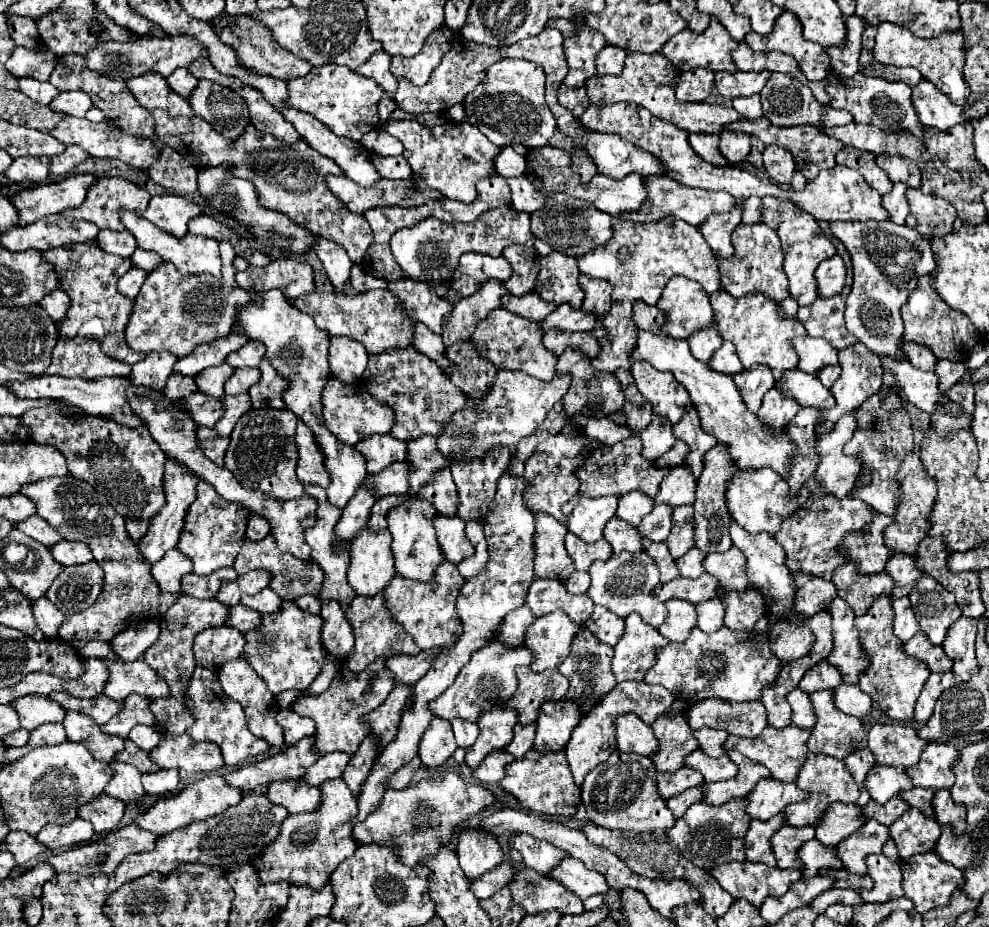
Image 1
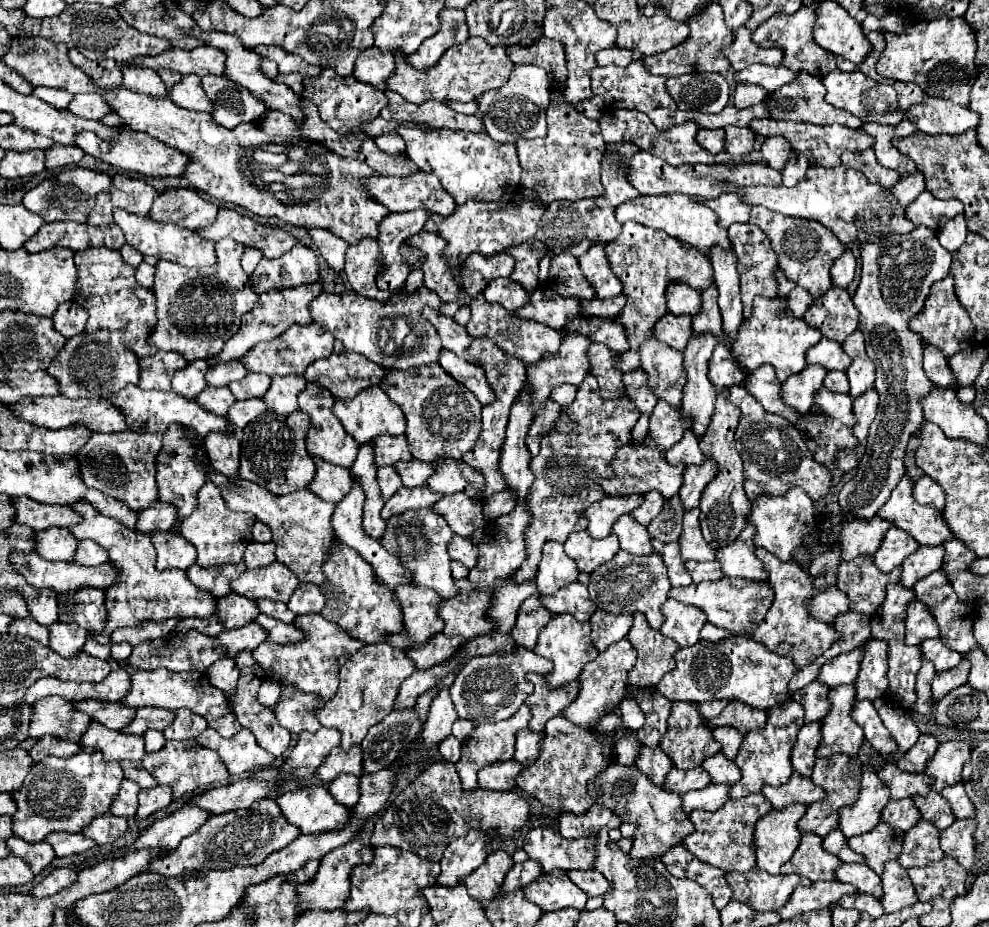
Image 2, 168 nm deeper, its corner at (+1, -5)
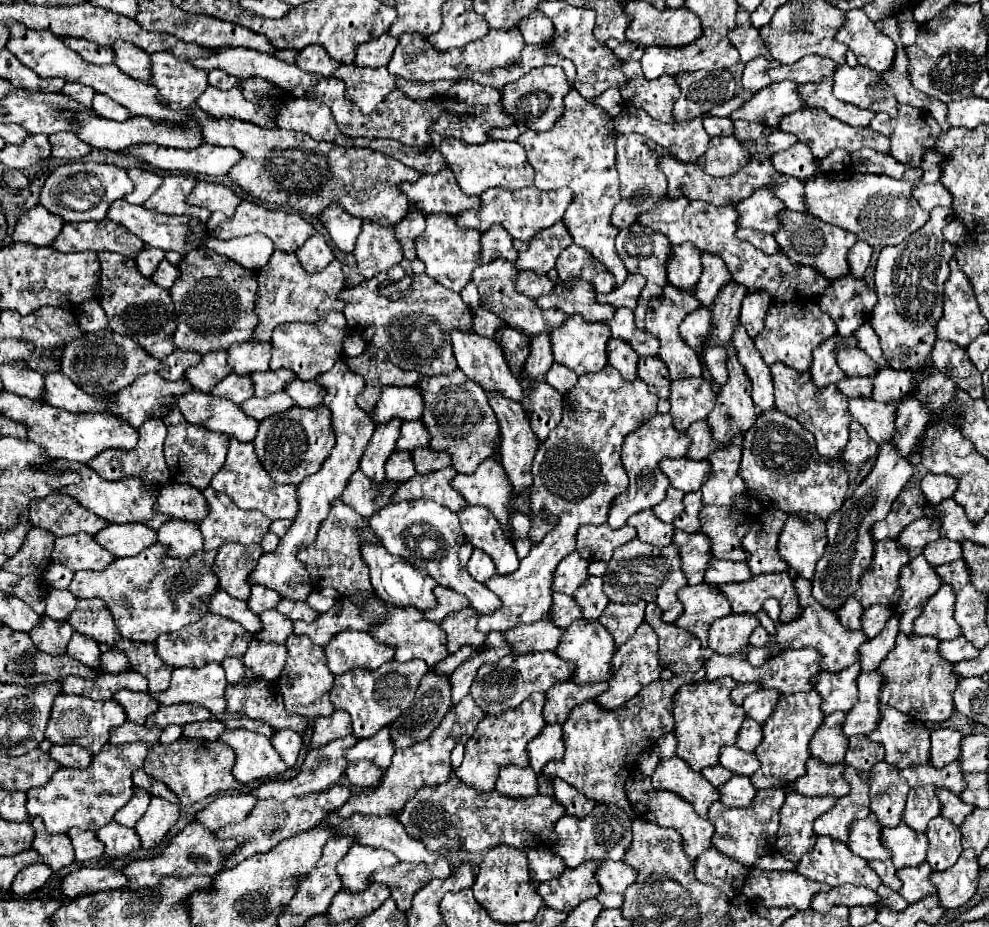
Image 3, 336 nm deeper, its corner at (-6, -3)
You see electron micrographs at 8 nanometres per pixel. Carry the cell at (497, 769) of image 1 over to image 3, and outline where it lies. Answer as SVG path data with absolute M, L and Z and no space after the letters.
M505 766L499 772L495 790L509 798L531 798L539 792L537 774L531 768L519 766Z

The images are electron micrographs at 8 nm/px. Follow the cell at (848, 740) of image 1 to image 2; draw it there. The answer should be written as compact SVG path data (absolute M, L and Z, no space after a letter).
M850 684L850 686L830 688L828 700L832 702L832 708L828 716L822 720L822 730L820 730L822 738L816 756L818 758L834 754L856 756L864 742L864 732L860 732L860 726L850 716L850 710L856 700L854 686Z

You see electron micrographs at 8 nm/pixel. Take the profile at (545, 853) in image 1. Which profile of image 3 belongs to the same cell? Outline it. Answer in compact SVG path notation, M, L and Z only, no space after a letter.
M595 806L591 814L585 818L579 816L563 816L555 824L551 850L559 854L569 868L579 866L585 860L623 860L625 848L631 844L631 816L617 806Z

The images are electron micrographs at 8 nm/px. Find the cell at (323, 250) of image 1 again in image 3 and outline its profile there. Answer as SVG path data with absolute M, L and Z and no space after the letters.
M331 202L323 214L319 214L319 220L327 228L333 244L343 252L353 252L355 240L361 232L361 218L355 218L347 214L337 202Z

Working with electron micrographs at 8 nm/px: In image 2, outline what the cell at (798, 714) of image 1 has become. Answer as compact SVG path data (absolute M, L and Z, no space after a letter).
M816 680L794 692L792 698L800 700L800 704L804 704L804 722L822 720L828 714L830 702L828 702L826 694L828 694L828 686L816 682Z

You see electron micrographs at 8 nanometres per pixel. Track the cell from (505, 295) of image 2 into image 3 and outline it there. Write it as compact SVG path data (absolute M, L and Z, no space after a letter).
M531 270L519 272L519 278L517 278L517 290L527 294L529 298L539 298L543 294L549 294L553 290L553 286L555 286L555 282L549 280L549 276L531 274Z

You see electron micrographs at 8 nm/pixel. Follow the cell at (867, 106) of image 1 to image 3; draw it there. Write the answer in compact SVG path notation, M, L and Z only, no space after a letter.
M843 64L837 68L833 82L835 98L859 108L869 108L873 112L887 112L889 116L897 114L897 100L893 90L875 70L865 66L849 68Z

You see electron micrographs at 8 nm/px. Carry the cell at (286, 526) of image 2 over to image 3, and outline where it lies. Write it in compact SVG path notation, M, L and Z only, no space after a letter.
M339 498L333 502L333 508L327 516L327 522L321 524L319 534L315 542L299 552L299 560L309 570L309 576L317 588L335 588L339 594L355 594L359 590L371 592L369 572L361 558L361 546L363 544L381 544L375 532L371 530L369 522L363 520L355 510L351 510L347 504L343 504Z

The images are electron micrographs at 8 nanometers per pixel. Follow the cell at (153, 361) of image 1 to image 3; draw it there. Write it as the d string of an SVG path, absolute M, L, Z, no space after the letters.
M175 350L173 354L169 354L165 360L163 360L163 364L165 364L165 368L163 368L163 378L165 380L181 380L183 378L183 374L185 374L185 370L189 368L189 366L195 366L195 362L201 362L201 354L195 354L195 352L185 352L185 350Z

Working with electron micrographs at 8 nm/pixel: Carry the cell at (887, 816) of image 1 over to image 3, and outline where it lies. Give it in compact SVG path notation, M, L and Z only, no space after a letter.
M917 786L909 790L903 822L917 832L927 832L929 820L941 814L941 802L935 790L935 786Z

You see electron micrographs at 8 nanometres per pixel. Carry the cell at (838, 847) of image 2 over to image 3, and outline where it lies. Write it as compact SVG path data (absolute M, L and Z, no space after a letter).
M869 814L863 820L855 820L849 830L847 846L851 848L853 854L865 860L887 860L891 858L891 850L887 850L879 842L881 830L883 828L879 826L879 820L875 818L875 814Z

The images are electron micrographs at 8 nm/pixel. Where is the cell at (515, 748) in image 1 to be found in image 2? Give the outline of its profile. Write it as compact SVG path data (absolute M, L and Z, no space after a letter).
M524 728L516 734L516 754L514 754L514 758L522 766L530 766L538 758L538 742L542 740L542 734L544 732L532 732L528 728Z

